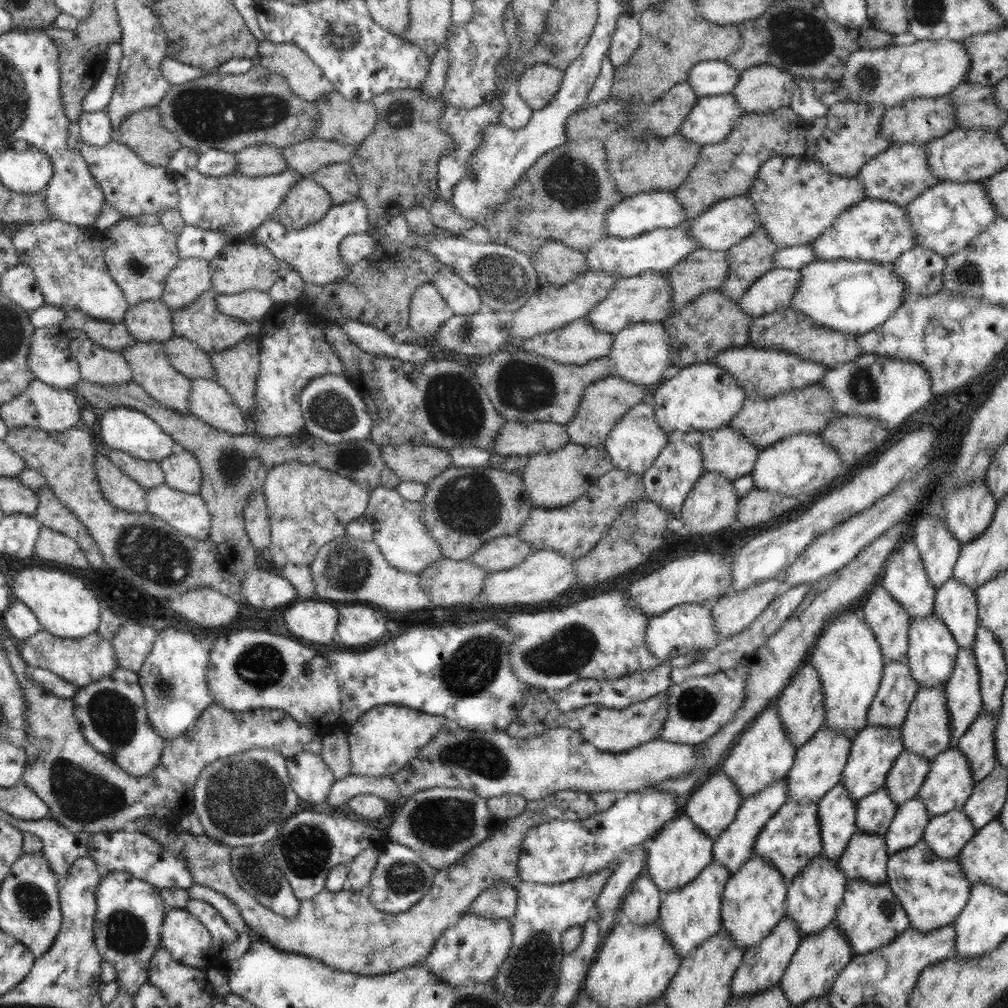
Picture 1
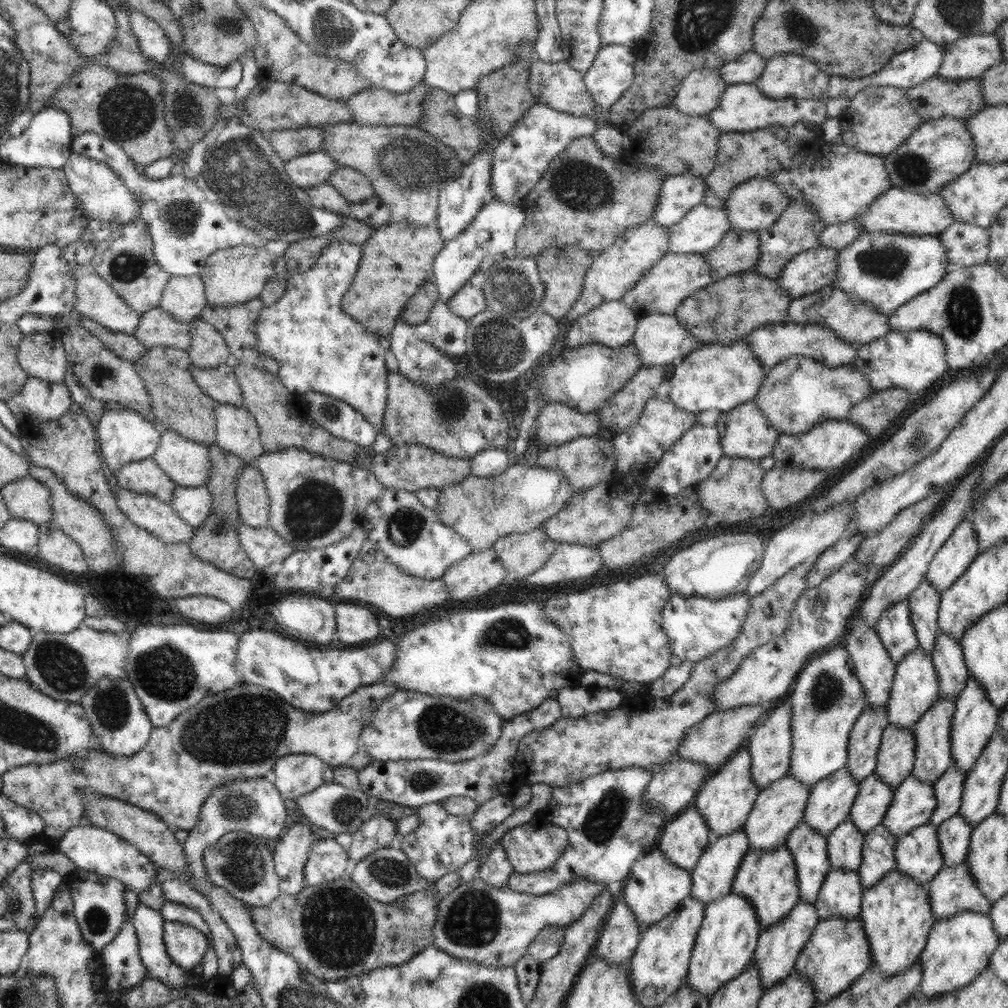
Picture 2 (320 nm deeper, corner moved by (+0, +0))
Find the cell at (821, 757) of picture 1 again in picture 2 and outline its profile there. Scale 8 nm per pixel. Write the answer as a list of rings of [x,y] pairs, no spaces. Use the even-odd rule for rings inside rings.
[[[789,774],[770,786],[760,789],[756,804],[745,820],[743,830],[748,837],[749,850],[776,850],[785,844],[791,830],[803,822],[804,810],[808,806],[811,788]]]

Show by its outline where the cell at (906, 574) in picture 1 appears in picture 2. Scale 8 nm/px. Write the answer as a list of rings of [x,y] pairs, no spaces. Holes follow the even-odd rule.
[[[909,599],[891,604],[876,623],[875,631],[890,659],[898,663],[919,647],[918,637],[910,622]]]

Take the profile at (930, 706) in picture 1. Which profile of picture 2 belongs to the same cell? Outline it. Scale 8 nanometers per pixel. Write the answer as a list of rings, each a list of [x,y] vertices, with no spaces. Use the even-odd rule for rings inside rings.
[[[889,725],[884,728],[882,740],[878,749],[878,760],[873,774],[877,774],[882,782],[888,786],[897,787],[908,775],[911,774],[913,760],[915,759],[916,739],[914,730],[898,728]]]

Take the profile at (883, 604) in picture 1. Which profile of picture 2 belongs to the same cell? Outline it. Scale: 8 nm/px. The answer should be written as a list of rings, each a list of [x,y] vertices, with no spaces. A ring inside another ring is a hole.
[[[855,619],[854,627],[844,638],[843,644],[850,654],[850,661],[854,666],[854,673],[866,693],[867,707],[886,707],[890,698],[890,690],[893,686],[896,663],[890,659],[889,652],[884,648],[875,628],[866,624],[863,620]]]

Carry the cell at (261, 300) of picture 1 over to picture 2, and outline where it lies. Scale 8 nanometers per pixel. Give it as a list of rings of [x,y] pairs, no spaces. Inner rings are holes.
[[[259,297],[249,300],[244,304],[233,304],[232,306],[214,306],[207,304],[200,312],[198,318],[208,323],[208,325],[212,325],[223,336],[231,356],[239,364],[260,366],[263,370],[277,373],[279,369],[278,363],[268,355],[261,353],[257,345],[256,322],[258,321],[262,307],[264,307],[264,303]]]

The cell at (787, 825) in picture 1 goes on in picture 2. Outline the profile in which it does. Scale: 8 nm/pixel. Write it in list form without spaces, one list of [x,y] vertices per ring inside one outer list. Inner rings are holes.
[[[785,844],[776,850],[749,850],[734,877],[731,892],[747,898],[756,911],[761,928],[776,925],[799,901],[799,883],[792,853]]]

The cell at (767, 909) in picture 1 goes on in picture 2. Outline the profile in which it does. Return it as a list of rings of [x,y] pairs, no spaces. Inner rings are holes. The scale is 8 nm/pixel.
[[[730,892],[708,903],[684,981],[694,992],[710,998],[724,983],[736,978],[752,963],[761,930],[756,911],[747,898]]]

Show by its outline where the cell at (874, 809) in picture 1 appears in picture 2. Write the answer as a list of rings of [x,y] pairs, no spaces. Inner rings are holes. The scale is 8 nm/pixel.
[[[849,819],[841,822],[826,837],[828,860],[831,868],[858,870],[865,847],[864,834]]]

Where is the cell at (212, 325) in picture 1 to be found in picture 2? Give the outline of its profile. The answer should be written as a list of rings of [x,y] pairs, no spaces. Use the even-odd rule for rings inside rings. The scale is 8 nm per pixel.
[[[196,318],[190,322],[189,335],[191,343],[186,352],[193,366],[208,368],[238,364],[231,356],[223,336],[202,319]]]

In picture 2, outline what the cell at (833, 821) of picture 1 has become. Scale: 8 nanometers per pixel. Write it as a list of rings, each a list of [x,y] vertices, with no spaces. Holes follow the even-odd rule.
[[[802,822],[790,831],[785,845],[794,859],[799,900],[813,904],[827,872],[831,869],[826,836]]]

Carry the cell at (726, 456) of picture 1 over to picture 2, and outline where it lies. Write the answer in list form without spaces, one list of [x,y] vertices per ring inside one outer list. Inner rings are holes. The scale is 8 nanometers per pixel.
[[[746,401],[726,412],[721,412],[718,424],[715,426],[720,433],[723,456],[728,458],[746,458],[761,460],[771,455],[779,432],[767,422],[764,413],[752,401]]]

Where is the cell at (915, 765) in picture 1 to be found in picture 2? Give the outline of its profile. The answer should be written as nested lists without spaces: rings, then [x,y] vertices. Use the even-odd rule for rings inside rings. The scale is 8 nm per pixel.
[[[877,774],[864,777],[864,780],[859,782],[859,790],[848,819],[865,835],[881,824],[885,812],[892,804],[896,790],[882,782]]]

